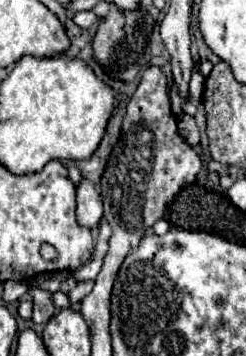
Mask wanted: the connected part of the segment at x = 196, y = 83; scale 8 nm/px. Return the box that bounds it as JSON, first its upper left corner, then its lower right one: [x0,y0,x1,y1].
[189,70,205,104]

